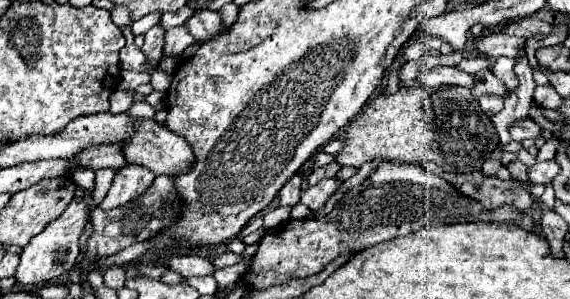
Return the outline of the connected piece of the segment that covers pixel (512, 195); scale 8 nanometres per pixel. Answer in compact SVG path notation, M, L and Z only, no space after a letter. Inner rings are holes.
M472 172L472 174L450 174L450 182L466 196L478 200L486 210L494 210L502 204L512 204L520 212L526 212L532 206L530 190L518 180L500 180L496 176Z

